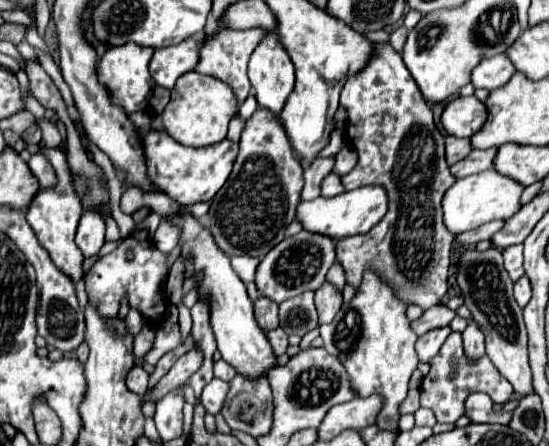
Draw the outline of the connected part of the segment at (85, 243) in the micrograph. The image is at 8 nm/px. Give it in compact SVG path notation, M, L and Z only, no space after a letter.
M85 212L79 220L74 240L85 258L97 254L101 250L101 246L105 244L105 222L103 222L103 218L99 214Z

